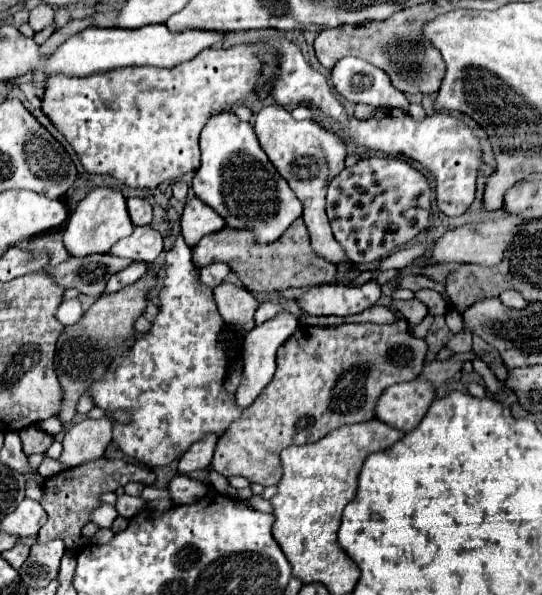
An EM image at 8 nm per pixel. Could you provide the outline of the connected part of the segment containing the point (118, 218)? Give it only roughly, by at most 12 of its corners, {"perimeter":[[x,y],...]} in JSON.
{"perimeter":[[92,188],[66,222],[70,256],[104,254],[134,224],[122,192]]}

